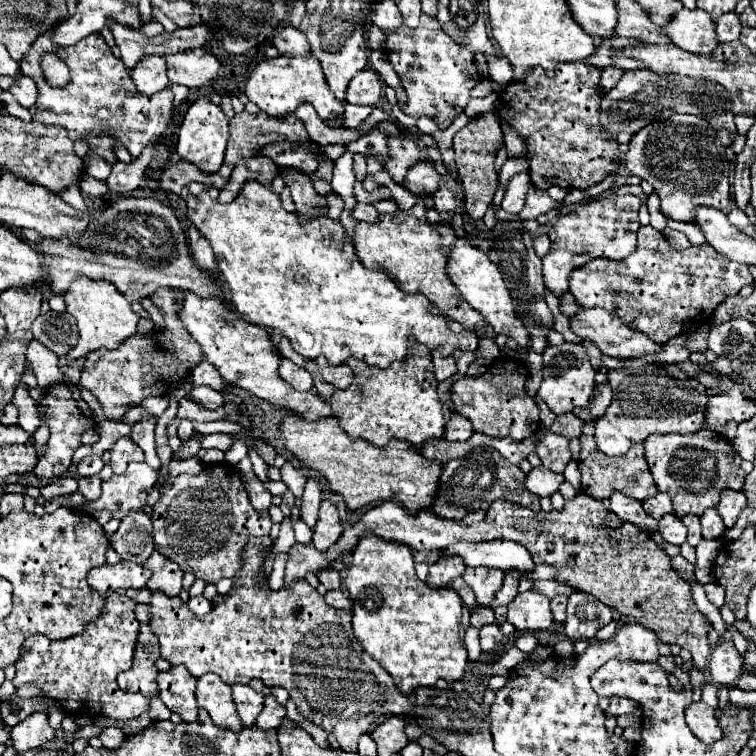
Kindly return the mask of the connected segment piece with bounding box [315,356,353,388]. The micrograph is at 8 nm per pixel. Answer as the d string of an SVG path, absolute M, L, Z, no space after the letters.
M319 356L315 360L317 364L317 370L321 372L323 380L333 384L335 388L347 388L351 382L353 382L353 372L347 364L339 364L339 366L331 366L323 356Z

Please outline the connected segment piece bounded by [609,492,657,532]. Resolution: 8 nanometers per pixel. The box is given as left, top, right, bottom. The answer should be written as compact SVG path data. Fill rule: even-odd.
M615 492L611 498L611 510L623 520L623 522L631 522L637 528L645 530L645 532L655 532L657 530L657 520L651 518L639 500L633 500L629 496L623 496L621 492Z

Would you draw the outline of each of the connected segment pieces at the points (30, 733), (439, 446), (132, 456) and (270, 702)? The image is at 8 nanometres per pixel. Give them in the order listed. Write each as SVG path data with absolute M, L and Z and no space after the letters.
M35 712L11 728L11 740L17 754L37 748L53 738L55 738L55 730L49 726L49 718L45 712Z
M473 434L467 442L447 442L447 440L435 440L435 442L427 442L419 448L421 456L429 458L429 460L437 460L447 464L453 458L461 458L465 456L469 450L473 450L475 446L491 446L493 438L489 436L481 436L481 434Z
M123 436L119 438L111 450L111 468L113 468L113 474L123 474L127 464L133 462L133 460L143 460L143 452L141 448L137 448L137 444L129 438L129 436Z
M271 694L265 696L265 706L261 710L261 714L257 716L255 724L263 730L269 730L269 728L279 728L281 720L285 718L285 706L279 704Z

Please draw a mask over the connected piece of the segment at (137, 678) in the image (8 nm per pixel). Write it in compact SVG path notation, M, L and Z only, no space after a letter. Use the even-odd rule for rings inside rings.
M141 624L133 665L131 670L118 674L118 685L125 691L139 692L145 698L157 696L158 669L155 663L158 658L160 658L159 640L149 628L149 624Z

